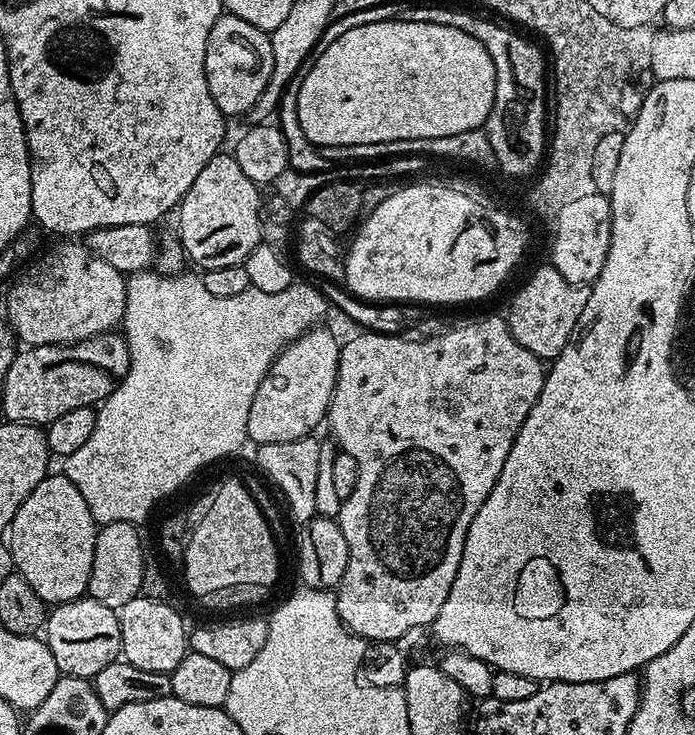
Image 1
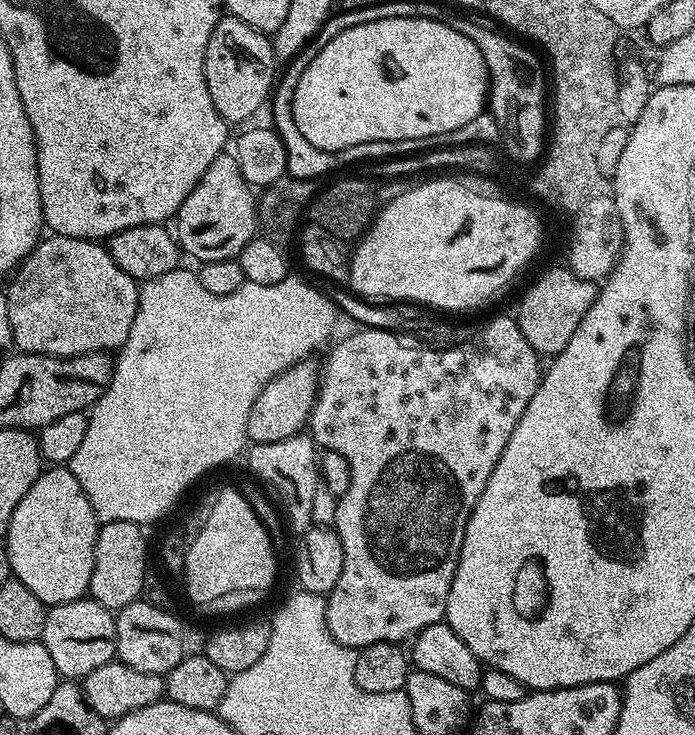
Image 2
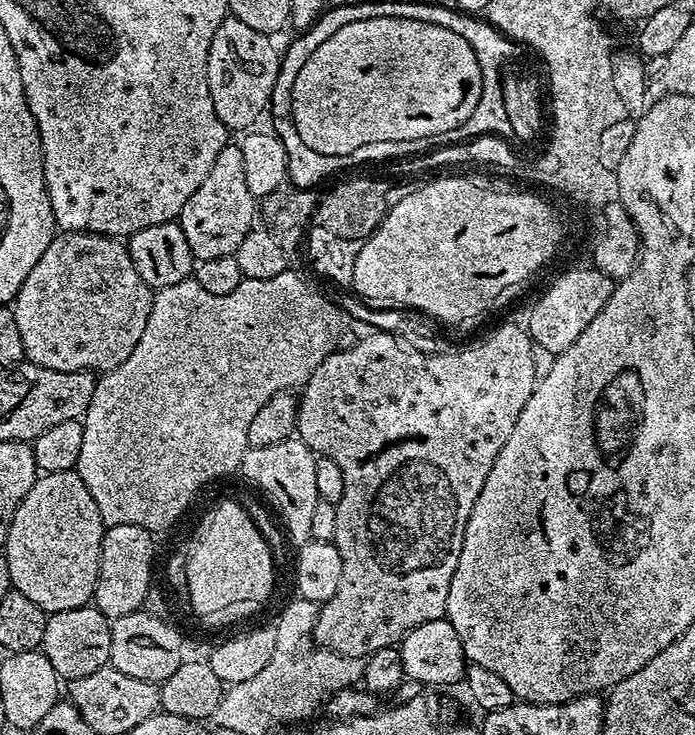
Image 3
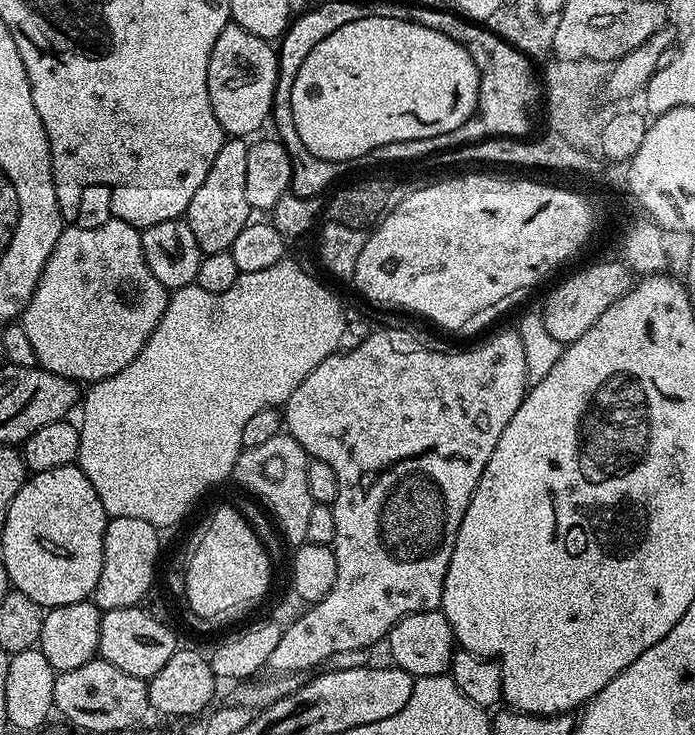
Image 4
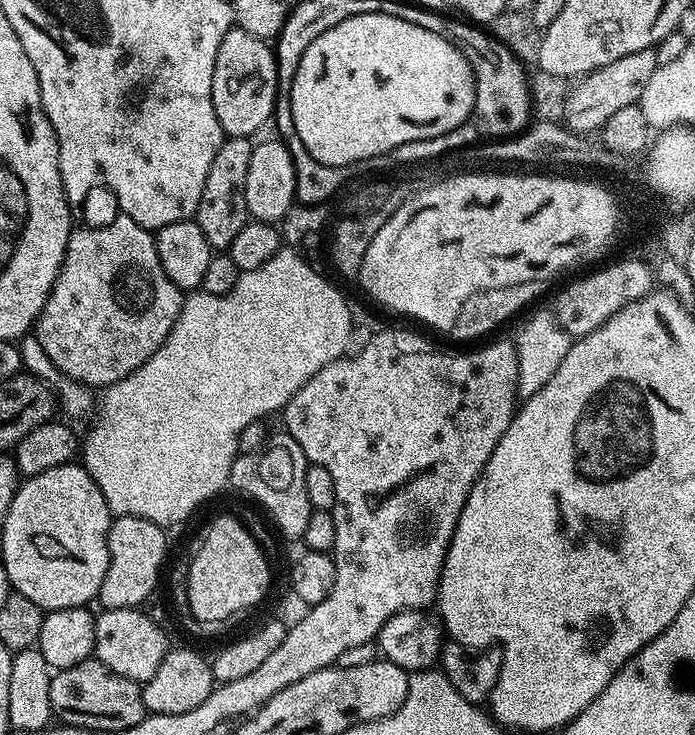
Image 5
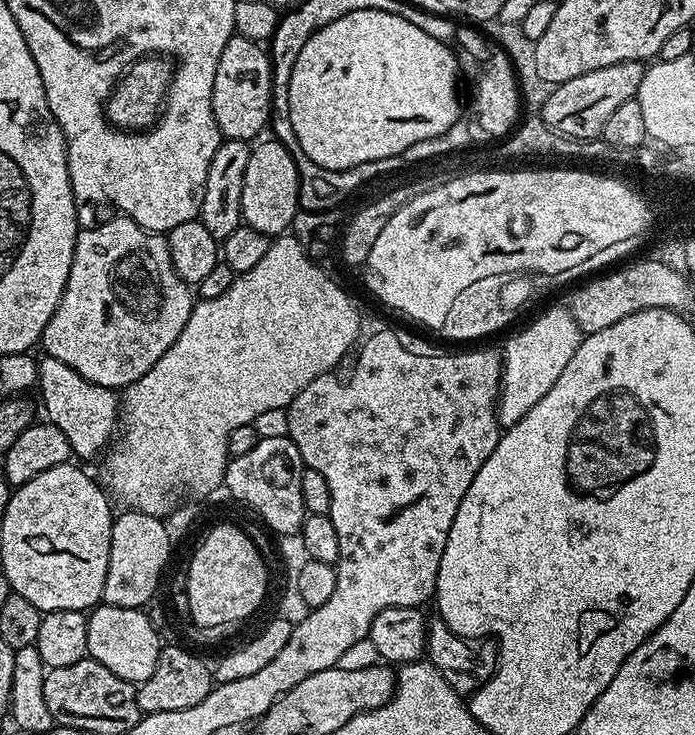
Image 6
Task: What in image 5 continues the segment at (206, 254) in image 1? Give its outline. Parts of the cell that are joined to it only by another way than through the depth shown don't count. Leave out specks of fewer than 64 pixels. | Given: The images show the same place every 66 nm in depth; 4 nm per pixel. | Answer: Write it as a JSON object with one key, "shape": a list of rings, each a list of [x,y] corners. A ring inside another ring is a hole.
{"shape":[[[242,136],[225,139],[218,154],[214,154],[214,162],[210,162],[210,174],[206,174],[206,186],[202,190],[202,198],[198,202],[194,219],[202,228],[206,242],[210,242],[214,250],[228,249],[230,242],[234,242],[234,237],[238,235],[238,230],[242,230],[242,226],[249,223],[250,215],[244,201],[244,187],[253,145],[251,139]]]}

